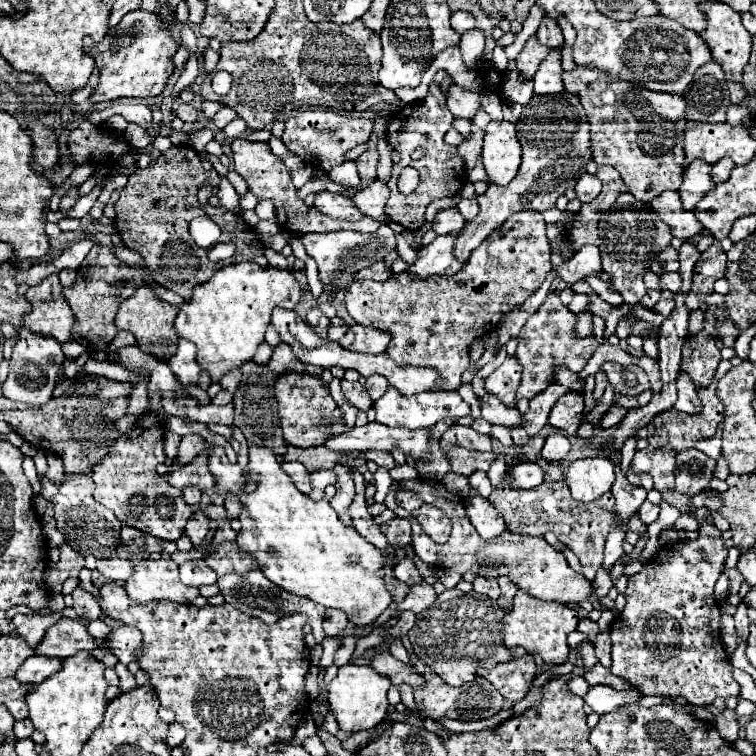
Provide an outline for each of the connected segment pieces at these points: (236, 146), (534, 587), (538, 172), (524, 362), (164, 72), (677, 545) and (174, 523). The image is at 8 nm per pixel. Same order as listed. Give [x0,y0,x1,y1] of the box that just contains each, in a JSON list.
[[232,138,380,236],[392,478,594,604],[454,92,592,264],[516,292,598,400],[84,10,178,102],[610,516,740,706],[92,412,192,542]]

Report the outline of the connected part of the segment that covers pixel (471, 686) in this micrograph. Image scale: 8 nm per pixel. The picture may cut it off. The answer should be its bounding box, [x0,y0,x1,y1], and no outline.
[414,662,504,722]

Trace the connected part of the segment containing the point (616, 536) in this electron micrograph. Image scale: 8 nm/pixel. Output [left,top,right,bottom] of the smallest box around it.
[604,526,626,570]

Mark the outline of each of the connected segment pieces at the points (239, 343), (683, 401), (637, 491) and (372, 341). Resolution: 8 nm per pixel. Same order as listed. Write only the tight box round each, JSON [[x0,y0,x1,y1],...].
[[174,262,300,382],[674,372,702,414],[612,466,646,524],[338,326,390,354]]

